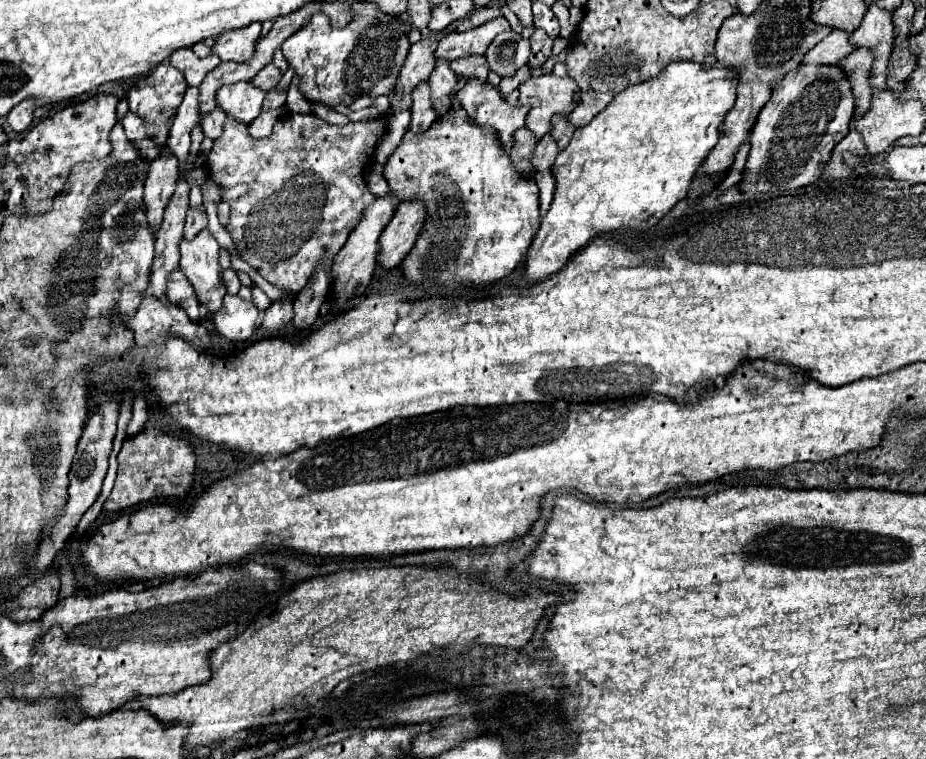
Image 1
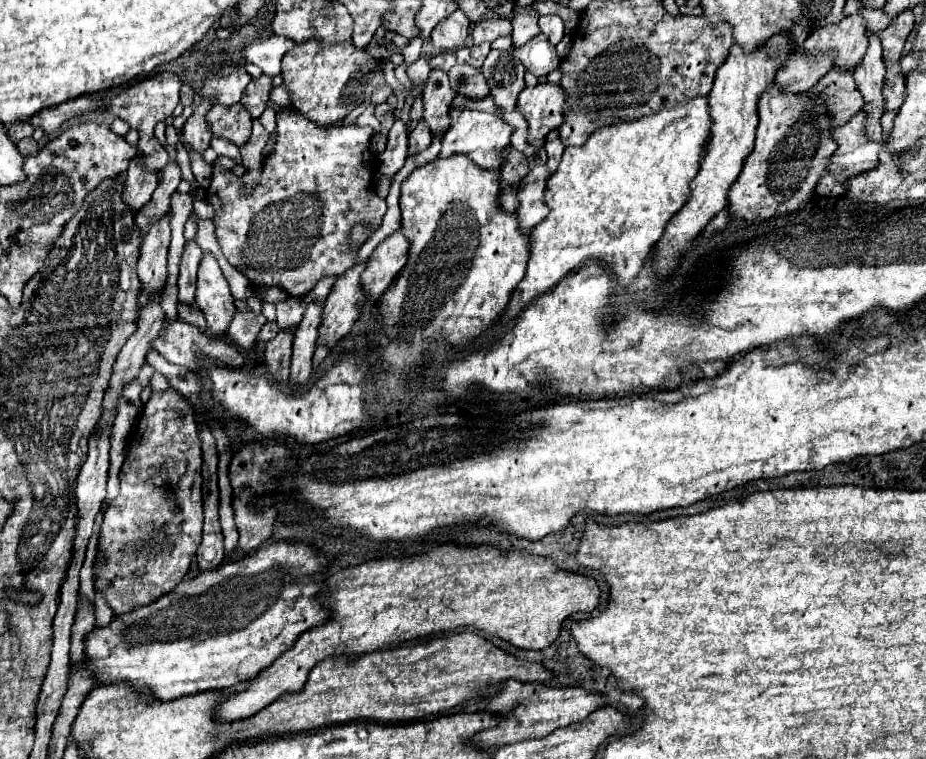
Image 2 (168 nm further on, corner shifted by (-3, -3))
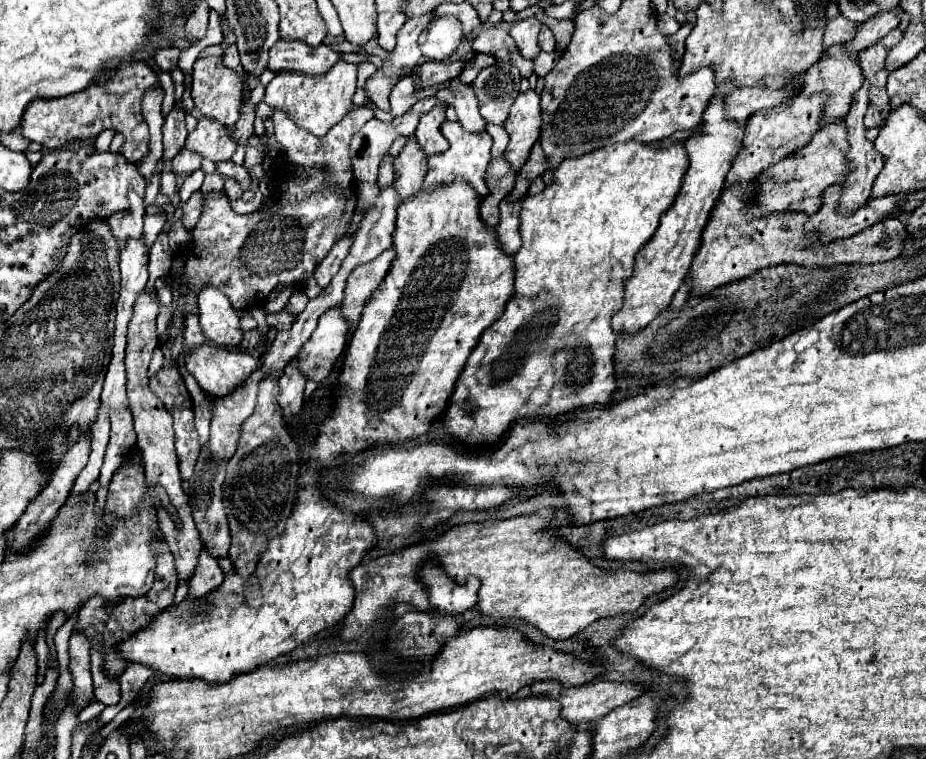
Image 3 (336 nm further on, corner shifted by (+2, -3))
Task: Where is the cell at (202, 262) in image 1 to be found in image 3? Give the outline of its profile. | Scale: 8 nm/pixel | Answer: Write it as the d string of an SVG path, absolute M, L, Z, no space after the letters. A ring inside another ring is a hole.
M203 285L197 293L197 301L205 339L219 347L237 347L243 331L239 327L239 313L233 309L227 295L213 285Z

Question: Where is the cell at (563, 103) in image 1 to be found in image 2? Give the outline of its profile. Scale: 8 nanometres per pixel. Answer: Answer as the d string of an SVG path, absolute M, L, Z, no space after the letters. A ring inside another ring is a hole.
M542 83L534 87L526 87L520 97L516 109L528 121L528 143L534 147L544 145L544 137L562 125L562 105L564 93L558 85Z

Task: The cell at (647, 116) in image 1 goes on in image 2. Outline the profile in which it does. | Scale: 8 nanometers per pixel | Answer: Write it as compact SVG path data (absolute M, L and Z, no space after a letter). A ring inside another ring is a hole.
M698 97L686 103L678 103L670 109L662 109L658 115L634 123L622 123L614 127L604 127L594 131L582 147L566 147L562 163L546 183L544 203L550 209L548 217L538 223L530 239L530 261L524 279L518 283L518 289L512 293L512 299L504 313L504 323L516 319L520 311L536 297L544 295L560 283L566 275L578 271L586 261L606 263L614 269L616 275L616 293L626 289L632 279L640 273L648 253L662 237L666 223L682 209L690 197L690 181L700 169L700 153L710 133L710 115L708 115L708 97Z

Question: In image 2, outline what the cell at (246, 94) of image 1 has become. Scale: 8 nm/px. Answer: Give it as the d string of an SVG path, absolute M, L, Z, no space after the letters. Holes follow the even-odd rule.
M240 103L234 107L214 105L206 115L206 123L216 137L224 137L238 147L248 141L252 131L252 119L250 115L246 115L246 107L242 107Z

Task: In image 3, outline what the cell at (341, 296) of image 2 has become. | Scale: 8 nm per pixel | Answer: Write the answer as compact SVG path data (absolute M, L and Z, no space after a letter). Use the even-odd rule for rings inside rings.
M341 305L331 307L321 315L321 321L309 341L299 351L299 365L307 379L323 381L337 357L345 349L349 321L341 315Z

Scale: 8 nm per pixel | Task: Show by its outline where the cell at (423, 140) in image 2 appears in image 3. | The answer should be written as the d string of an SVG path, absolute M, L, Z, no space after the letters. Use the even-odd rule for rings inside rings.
M411 135L407 139L407 145L395 157L395 187L401 199L419 193L425 177L425 163L427 163L427 155L425 151L421 151L421 145Z

